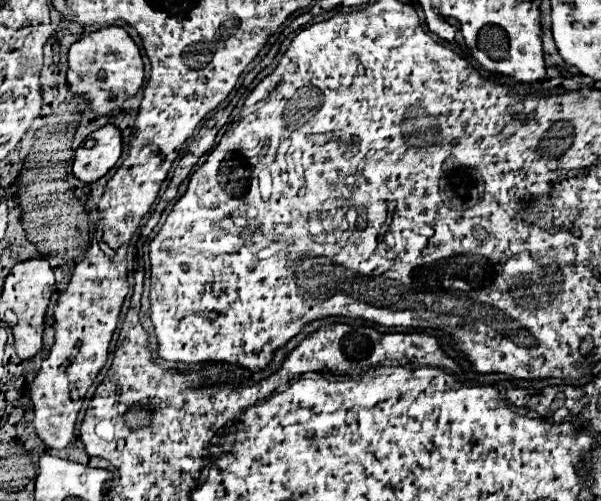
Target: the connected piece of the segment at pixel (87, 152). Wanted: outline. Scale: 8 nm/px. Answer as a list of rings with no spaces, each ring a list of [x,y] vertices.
[[[104,125],[88,139],[94,141],[92,149],[80,149],[74,157],[74,175],[84,183],[94,183],[104,177],[120,159],[122,137],[118,127]]]

